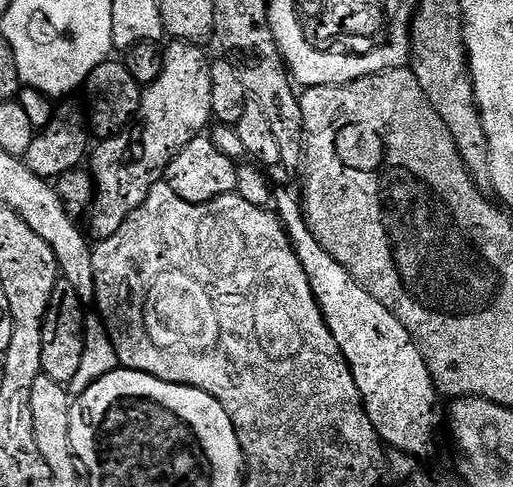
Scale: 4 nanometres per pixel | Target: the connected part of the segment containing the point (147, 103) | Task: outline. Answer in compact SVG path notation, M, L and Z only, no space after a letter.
M178 40L166 47L163 56L163 71L151 86L142 91L139 100L139 111L135 113L133 121L126 128L102 139L99 147L94 147L89 158L89 170L95 179L95 201L90 207L91 230L96 239L102 240L113 236L121 228L121 224L149 196L149 192L166 175L167 165L180 154L185 146L194 138L200 137L212 125L213 115L213 80L211 79L212 59L202 45Z

